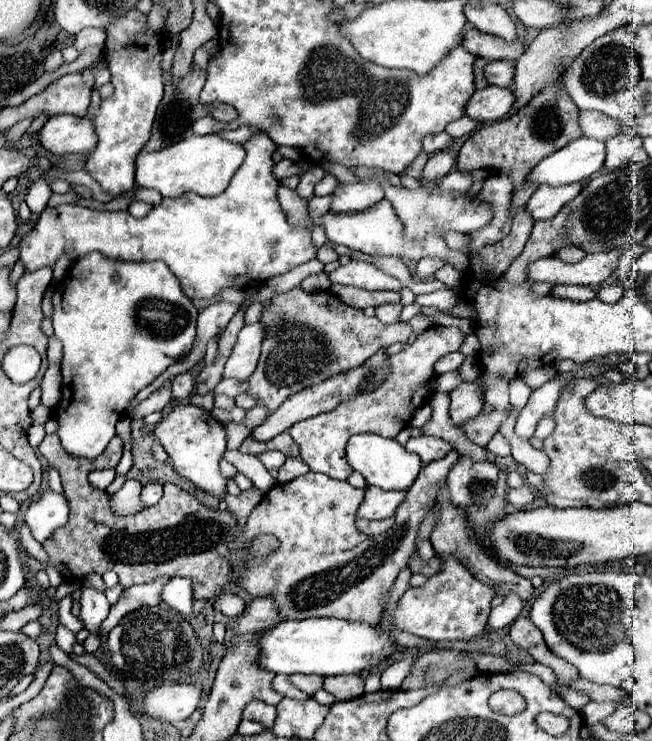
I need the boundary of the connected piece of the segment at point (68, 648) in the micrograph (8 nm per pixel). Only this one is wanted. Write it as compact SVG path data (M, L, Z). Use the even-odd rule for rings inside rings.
M59 624L56 630L55 642L65 653L70 654L76 643L76 635L62 624Z

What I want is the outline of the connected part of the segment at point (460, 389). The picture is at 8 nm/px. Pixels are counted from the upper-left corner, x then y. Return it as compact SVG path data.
M463 382L451 392L451 420L453 424L465 424L467 420L479 416L483 410L481 386L473 382Z

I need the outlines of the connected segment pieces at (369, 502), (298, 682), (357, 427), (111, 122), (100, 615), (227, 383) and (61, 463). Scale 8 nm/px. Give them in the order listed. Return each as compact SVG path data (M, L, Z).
M365 488L365 500L357 512L357 518L385 520L395 516L397 508L405 500L405 492L381 492L379 488Z
M295 674L295 676L291 676L289 682L291 682L295 688L299 688L299 690L307 692L309 696L313 696L313 694L321 688L321 680L323 680L323 676L319 678L319 676L303 676L303 674Z
M431 326L429 330L417 336L413 346L407 346L403 352L389 358L387 364L389 364L391 376L383 380L375 390L363 390L343 400L331 412L323 412L315 418L297 422L289 430L289 434L299 444L301 458L311 468L311 472L321 472L335 480L345 480L353 472L345 458L345 442L353 434L375 432L387 438L395 438L399 430L409 424L411 412L429 402L431 390L425 388L423 384L427 384L434 377L435 362L449 352L457 352L463 340L465 340L465 334L455 326L449 326L449 328Z
M131 10L111 28L107 28L105 56L109 60L111 84L115 92L111 98L101 102L99 114L95 118L97 146L87 158L85 170L99 180L101 188L111 194L127 192L133 188L135 176L135 156L143 150L151 138L151 126L155 120L157 106L163 98L163 78L159 72L159 60L163 52L161 36L155 32L145 32L145 16L139 10Z
M83 586L81 588L81 620L89 632L97 632L99 624L109 614L109 602L103 590Z
M223 378L223 380L221 380L219 384L217 384L215 392L221 392L221 394L227 394L227 396L235 398L237 394L241 394L241 392L247 392L247 388L249 388L247 380L235 380L235 378Z
M45 436L39 444L41 456L45 456L47 462L53 462L53 466L59 470L65 494L71 494L69 522L45 542L45 550L59 574L69 580L77 580L91 572L103 574L113 570L123 588L147 584L161 576L181 576L193 582L193 596L205 600L215 598L229 584L239 586L241 572L231 566L229 554L231 542L241 536L243 526L233 520L229 510L207 508L179 486L165 484L159 504L145 508L141 514L115 516L111 512L109 496L95 490L87 482L87 474L107 466L117 466L121 460L121 450L123 440L119 436L115 436L107 444L105 452L93 460L67 454L59 442L59 436Z

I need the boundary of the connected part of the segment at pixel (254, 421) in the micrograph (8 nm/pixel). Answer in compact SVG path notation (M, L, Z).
M257 404L251 410L247 410L245 420L243 420L243 426L259 426L267 418L267 414L269 414L267 412L267 406L265 404Z

